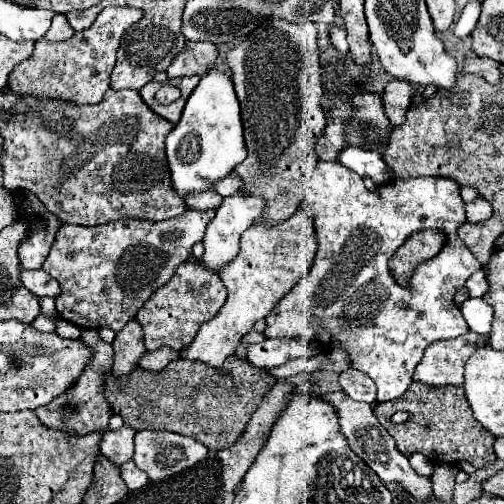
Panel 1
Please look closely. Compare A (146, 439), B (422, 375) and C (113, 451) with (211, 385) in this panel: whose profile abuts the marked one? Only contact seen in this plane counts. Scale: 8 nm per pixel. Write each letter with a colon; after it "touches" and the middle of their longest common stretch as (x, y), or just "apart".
A: touches (177, 433)
B: apart
C: touches (130, 426)

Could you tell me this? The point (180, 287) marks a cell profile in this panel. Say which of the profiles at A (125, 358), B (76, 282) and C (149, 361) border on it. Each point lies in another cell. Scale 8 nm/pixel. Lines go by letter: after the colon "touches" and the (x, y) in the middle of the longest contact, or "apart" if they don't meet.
A: touches (142, 333)
B: touches (161, 286)
C: touches (163, 346)

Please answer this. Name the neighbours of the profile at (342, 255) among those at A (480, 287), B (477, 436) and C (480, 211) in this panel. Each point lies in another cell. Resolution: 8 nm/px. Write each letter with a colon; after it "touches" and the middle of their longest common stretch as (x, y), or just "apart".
A: touches (470, 276)
B: touches (398, 397)
C: touches (465, 214)

